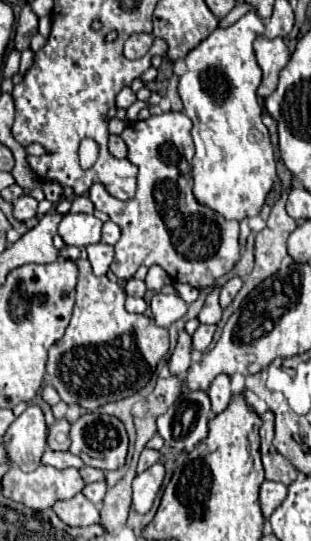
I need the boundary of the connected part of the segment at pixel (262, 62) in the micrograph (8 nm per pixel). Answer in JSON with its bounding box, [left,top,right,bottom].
[253,36,291,98]

